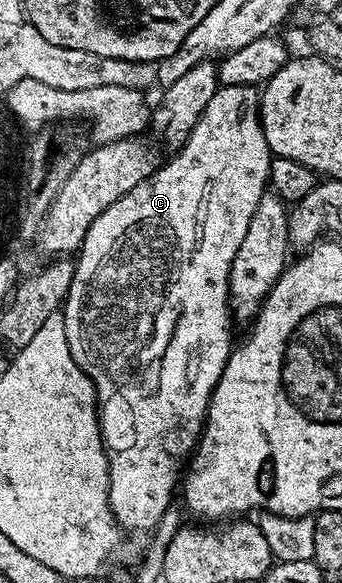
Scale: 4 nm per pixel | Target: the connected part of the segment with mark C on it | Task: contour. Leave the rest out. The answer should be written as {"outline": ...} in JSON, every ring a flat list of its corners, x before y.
{"outline":[[225,85,217,88,214,99,206,103,206,111,202,111,184,146,169,157,172,158,165,165,163,162,162,167,157,168,145,181,138,183,134,191,126,191,126,195,118,199,118,203,110,203,110,207,106,207,106,211,102,211,102,215,94,219,75,258,70,291,62,306,66,343,70,347,70,355,74,355,74,363,82,367,96,392,100,437,104,440,104,450,108,456,108,498,114,519,124,531,152,529,167,515,172,492,175,489,177,492,178,482,196,451,201,433,204,432,204,420,208,418,208,404,212,392,216,389,218,379,228,362,228,356,234,348,232,333,228,330,230,267,234,263,234,255,238,255,238,247,242,247,242,239,246,236,246,227,250,227,254,207,258,207,258,199,262,199,262,195,269,188,268,172,273,158,266,143,264,129,260,125,257,90,251,85]]}

